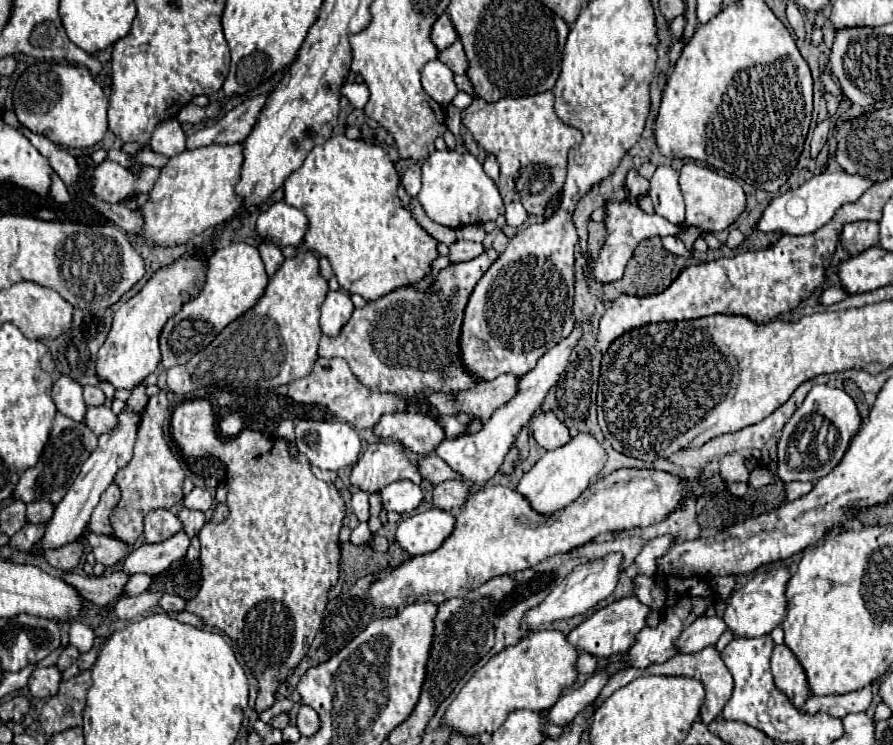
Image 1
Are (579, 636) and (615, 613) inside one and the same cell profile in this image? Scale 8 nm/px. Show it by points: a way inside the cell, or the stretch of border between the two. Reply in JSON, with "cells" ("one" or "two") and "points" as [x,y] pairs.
{"cells":"one","points":[[597,620]]}

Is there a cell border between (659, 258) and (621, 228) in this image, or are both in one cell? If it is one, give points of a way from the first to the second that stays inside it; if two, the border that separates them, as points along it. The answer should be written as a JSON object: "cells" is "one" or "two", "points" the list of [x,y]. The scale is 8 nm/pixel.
{"cells":"two","points":[[591,272],[597,282],[612,283],[613,281],[618,281],[624,275],[627,263],[641,241],[656,236],[662,238]]}

